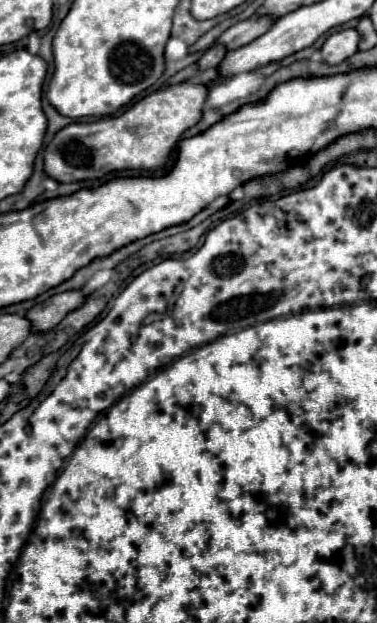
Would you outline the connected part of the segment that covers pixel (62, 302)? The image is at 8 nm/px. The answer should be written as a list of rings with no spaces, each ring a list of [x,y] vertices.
[[[68,290],[62,294],[54,294],[46,302],[36,304],[26,318],[32,322],[34,332],[48,332],[52,330],[68,312],[80,308],[86,302],[86,294],[82,290]]]

